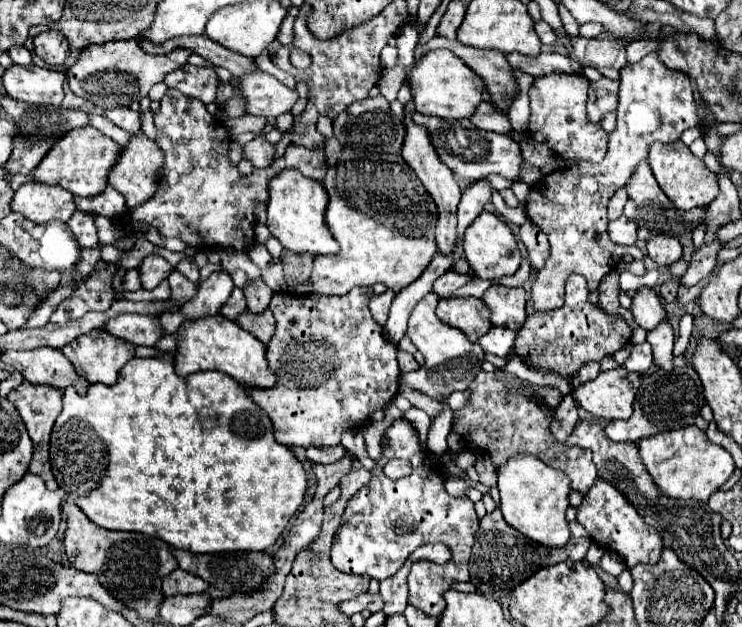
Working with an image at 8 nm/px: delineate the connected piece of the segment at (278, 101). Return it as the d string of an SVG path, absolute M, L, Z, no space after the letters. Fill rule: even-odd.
M261 70L243 74L235 92L245 98L245 110L249 116L263 118L277 118L283 112L289 112L299 98L295 90L287 88L283 82Z

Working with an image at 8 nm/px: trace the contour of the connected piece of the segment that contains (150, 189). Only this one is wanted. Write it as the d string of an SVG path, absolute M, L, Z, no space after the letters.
M143 132L141 134L135 134L131 136L131 142L127 146L121 148L121 154L119 154L119 162L115 162L115 166L109 170L109 184L123 194L125 198L125 204L129 208L135 208L137 204L149 200L157 186L159 186L159 168L163 164L163 152L159 150L159 146L147 138Z

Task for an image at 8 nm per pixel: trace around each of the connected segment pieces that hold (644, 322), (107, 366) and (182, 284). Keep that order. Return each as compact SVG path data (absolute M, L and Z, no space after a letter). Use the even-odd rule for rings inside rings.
M643 286L635 292L631 312L633 312L635 322L647 332L653 330L661 320L667 318L667 312L663 308L659 294L653 288L647 288L647 286Z
M91 330L87 334L75 338L67 346L63 346L61 352L69 358L75 372L79 376L83 376L89 384L101 382L101 384L111 386L111 384L117 382L117 374L121 372L121 368L135 356L135 346L129 344L129 342L121 342L119 338L113 338L105 330Z
M173 272L171 278L169 278L169 284L171 284L171 298L177 300L179 306L183 306L186 302L194 298L197 293L197 284L189 282L179 272Z

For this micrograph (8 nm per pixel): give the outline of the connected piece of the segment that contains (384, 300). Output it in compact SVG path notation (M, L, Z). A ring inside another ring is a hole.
M387 290L383 294L373 294L371 302L369 302L369 310L373 314L373 318L379 322L379 324L385 324L387 322L387 314L389 314L389 306L395 298L395 292L393 290Z

